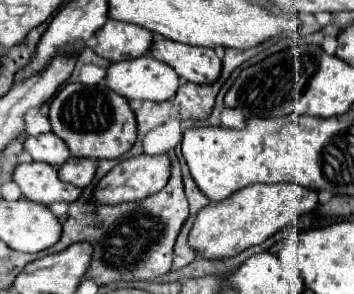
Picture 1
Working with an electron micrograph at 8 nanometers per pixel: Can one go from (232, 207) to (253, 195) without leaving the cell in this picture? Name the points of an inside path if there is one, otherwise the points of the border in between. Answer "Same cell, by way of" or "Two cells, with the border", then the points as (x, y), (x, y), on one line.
Same cell, by way of (233, 204)

